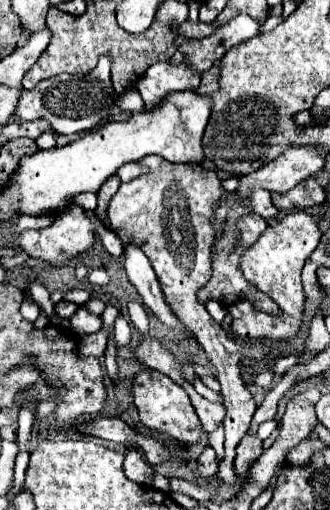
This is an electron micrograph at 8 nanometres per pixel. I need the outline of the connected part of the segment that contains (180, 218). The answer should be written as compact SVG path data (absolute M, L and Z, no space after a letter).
M157 155L141 159L149 167L147 175L141 175L129 183L121 183L119 191L109 203L111 229L121 237L125 245L137 245L149 257L167 303L179 321L197 337L199 345L205 349L211 365L217 369L217 379L221 383L221 395L225 397L227 417L225 427L225 459L221 461L217 477L229 485L241 485L235 473L235 447L247 433L251 419L257 411L253 395L245 385L237 385L237 363L243 359L261 361L269 359L269 347L263 341L241 343L229 337L217 321L207 313L195 297L197 289L205 285L211 277L211 247L215 241L215 207L219 205L225 189L215 171L207 171L195 163L169 163Z

